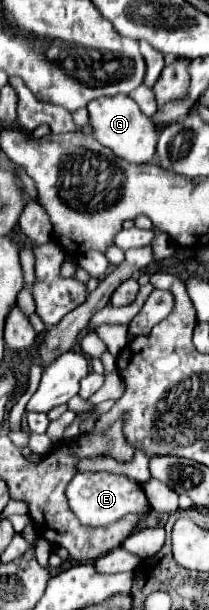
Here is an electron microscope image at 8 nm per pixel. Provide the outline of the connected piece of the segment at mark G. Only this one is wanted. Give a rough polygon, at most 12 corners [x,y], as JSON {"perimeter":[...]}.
{"perimeter":[[125,95],[87,105],[93,137],[131,163],[155,157],[157,129]]}

